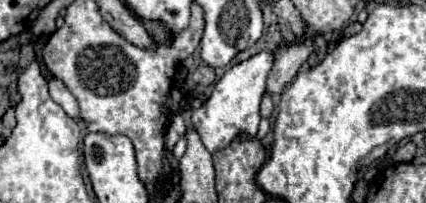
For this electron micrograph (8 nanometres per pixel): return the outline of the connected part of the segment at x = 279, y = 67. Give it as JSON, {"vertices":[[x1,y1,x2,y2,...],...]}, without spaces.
{"vertices":[[310,37,302,39,298,45,286,45,276,51,274,69,268,75,268,93,278,95,284,91,284,87,296,77,300,65,308,59,312,51]]}

